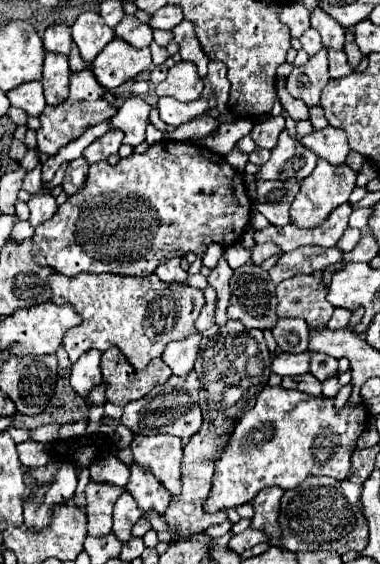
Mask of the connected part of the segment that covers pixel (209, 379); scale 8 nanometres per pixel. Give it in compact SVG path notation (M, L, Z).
M228 320L214 338L202 338L200 352L194 366L200 384L200 408L202 408L202 428L184 444L184 460L182 460L182 492L172 498L168 510L164 512L164 520L180 528L184 536L206 530L212 524L220 524L228 520L226 510L206 512L204 502L210 494L210 482L214 474L214 464L226 450L234 426L240 422L242 414L248 412L256 396L262 390L262 384L268 384L270 376L270 350L264 342L264 336L258 328L248 330L240 320Z

